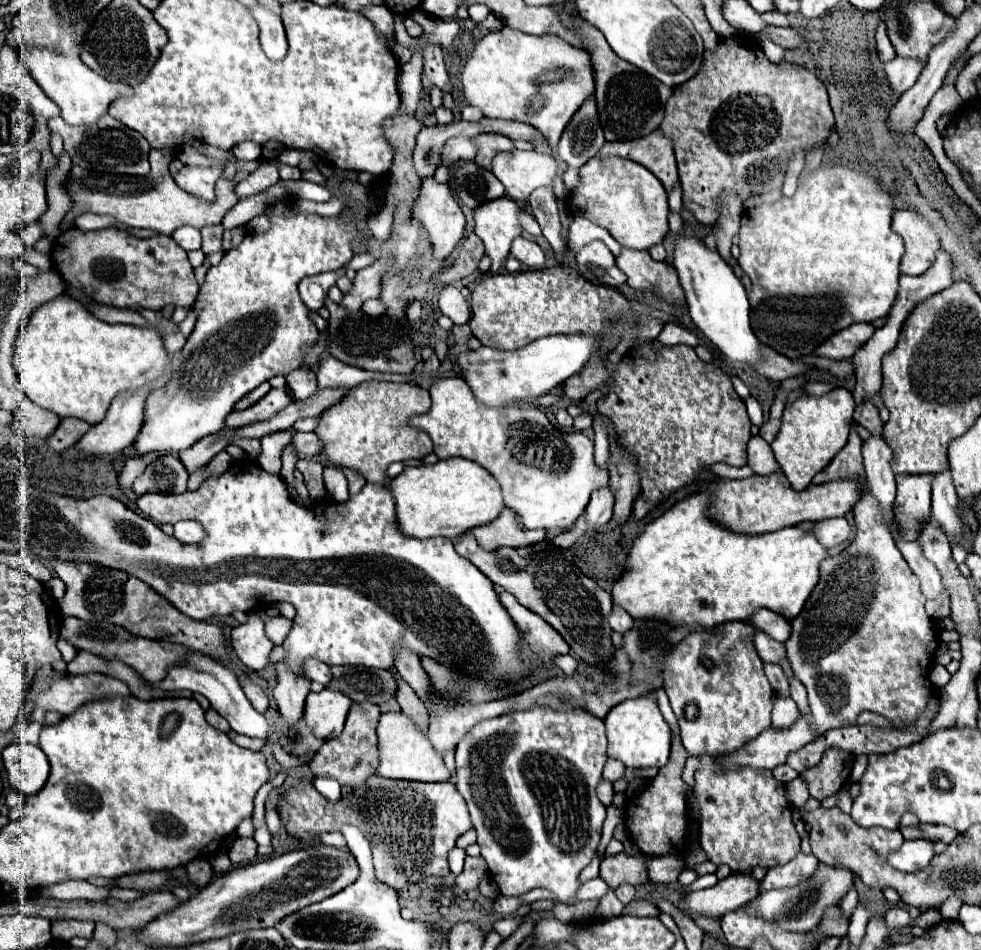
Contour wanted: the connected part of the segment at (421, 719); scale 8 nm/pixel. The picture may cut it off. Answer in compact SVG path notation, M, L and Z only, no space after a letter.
M389 668L389 672L399 680L399 690L397 690L397 702L403 710L403 714L407 714L409 718L413 718L419 726L427 726L427 708L423 706L423 702L417 698L417 694L413 692L413 688L399 676L399 672L395 668Z

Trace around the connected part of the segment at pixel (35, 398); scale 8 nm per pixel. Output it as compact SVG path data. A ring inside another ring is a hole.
M57 296L47 304L39 306L17 340L15 366L19 370L21 384L31 402L37 406L55 412L57 416L75 416L85 422L97 424L103 420L107 406L121 392L139 392L147 384L155 382L165 366L167 366L167 350L163 346L163 338L155 328L147 326L131 326L131 324L107 324L95 320L95 316L87 314L83 306L79 306L71 298Z

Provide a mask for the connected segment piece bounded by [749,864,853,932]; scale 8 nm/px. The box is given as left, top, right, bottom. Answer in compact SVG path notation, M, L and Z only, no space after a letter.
M821 864L817 868L817 872L807 882L801 882L799 886L793 886L793 888L787 888L787 890L771 890L771 892L759 896L757 900L753 900L749 904L749 908L761 910L763 918L773 920L775 924L779 924L785 930L807 932L821 922L821 916L823 916L825 908L839 904L839 900L847 894L851 884L853 884L853 874L849 870L831 868L831 866Z

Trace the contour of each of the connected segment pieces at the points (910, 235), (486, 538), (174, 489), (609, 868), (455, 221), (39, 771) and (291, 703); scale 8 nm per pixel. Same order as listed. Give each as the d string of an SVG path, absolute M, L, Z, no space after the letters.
M895 210L891 216L891 230L901 234L905 242L905 254L899 264L901 274L923 274L935 260L935 250L941 248L939 236L931 224L911 210Z
M503 508L503 514L489 524L475 526L469 530L475 536L477 544L483 550L497 550L497 548L521 548L529 544L537 544L545 540L545 530L527 530L521 526L517 514L509 508Z
M165 454L151 462L145 472L135 480L133 492L137 496L159 492L159 494L181 494L187 490L187 470L177 456Z
M615 854L615 856L605 856L601 862L601 872L599 876L611 886L617 888L621 884L647 884L649 876L647 876L647 856L645 854L637 854L637 856L629 856L629 854Z
M423 178L421 180L421 192L419 192L419 204L415 210L417 220L423 224L423 228L429 232L431 244L433 244L433 254L437 258L449 258L455 244L459 242L459 238L463 236L463 228L465 228L465 216L451 192L449 184L441 184L435 178Z
M23 740L13 742L3 750L3 764L9 772L9 782L23 796L37 794L47 782L49 762L39 746Z
M277 662L275 670L277 670L277 686L273 688L273 696L277 700L281 716L287 720L289 726L293 726L297 718L301 718L303 714L305 698L311 692L309 688L311 682L305 676L293 674L285 662Z

